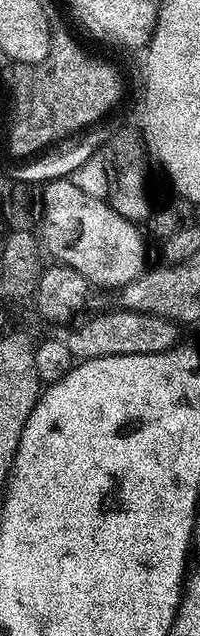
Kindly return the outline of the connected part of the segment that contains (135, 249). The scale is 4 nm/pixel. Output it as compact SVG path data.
M58 178L45 183L41 187L42 206L40 202L40 242L48 251L52 259L57 260L63 266L70 266L86 277L89 285L115 286L121 288L127 286L129 282L141 277L147 269L146 263L146 242L142 239L142 234L138 231L139 223L131 218L125 218L111 208L109 201L96 196L88 196L72 180Z

